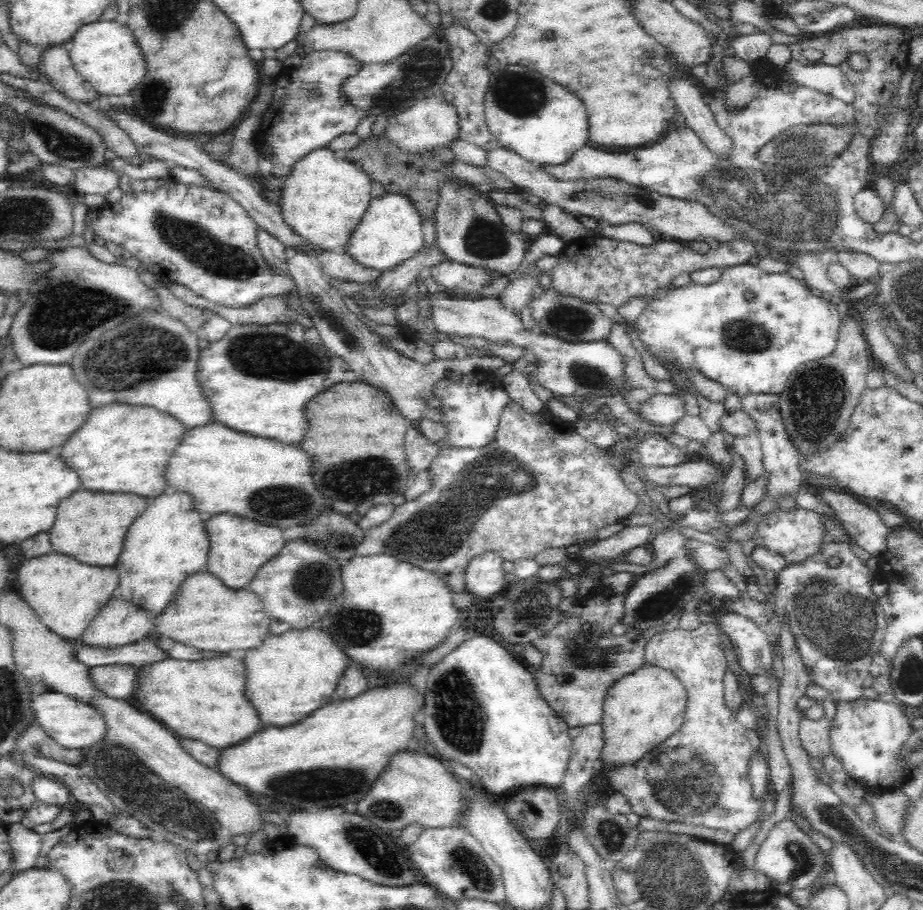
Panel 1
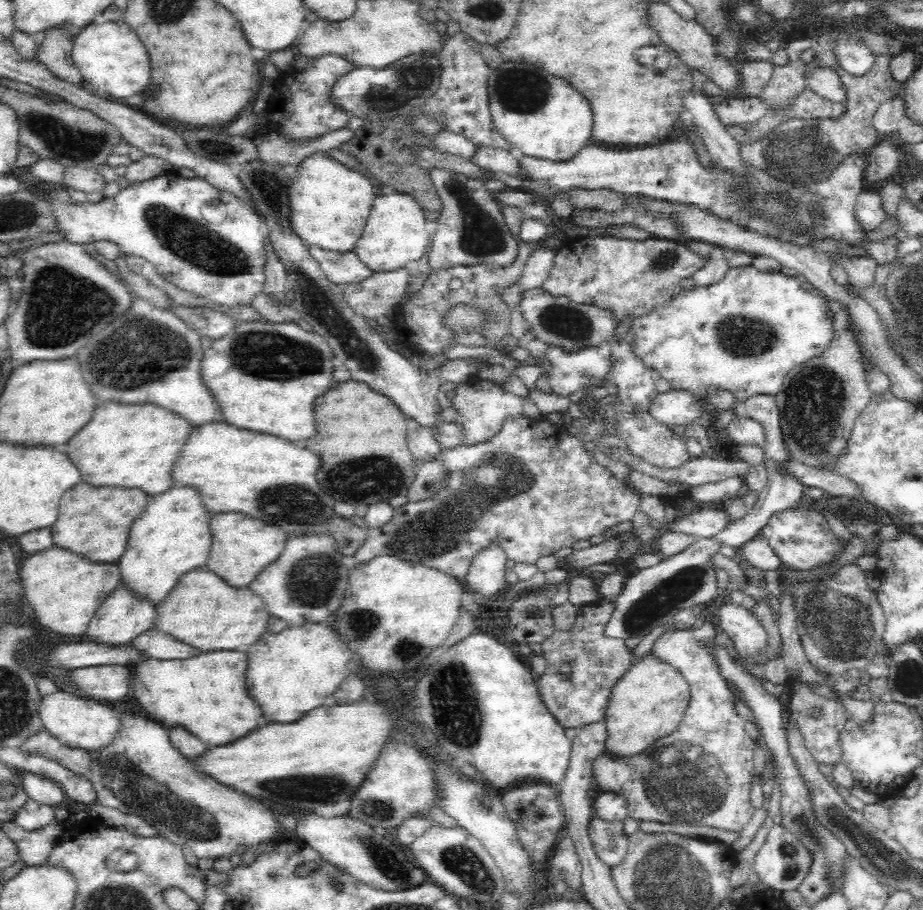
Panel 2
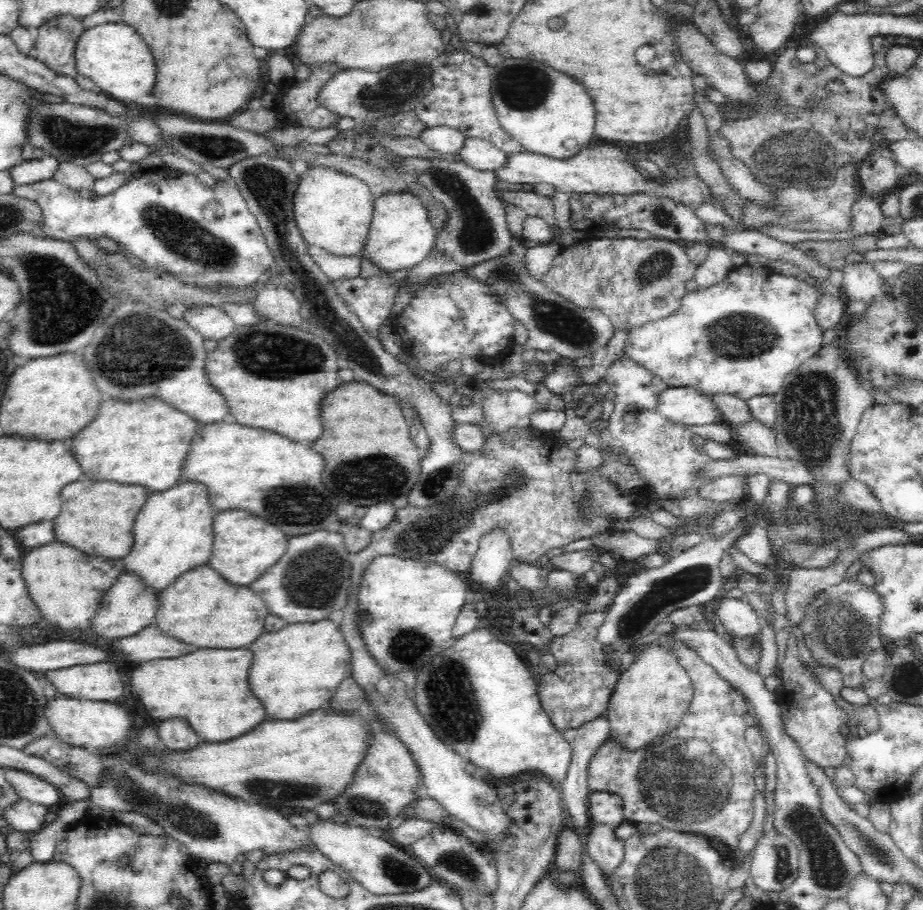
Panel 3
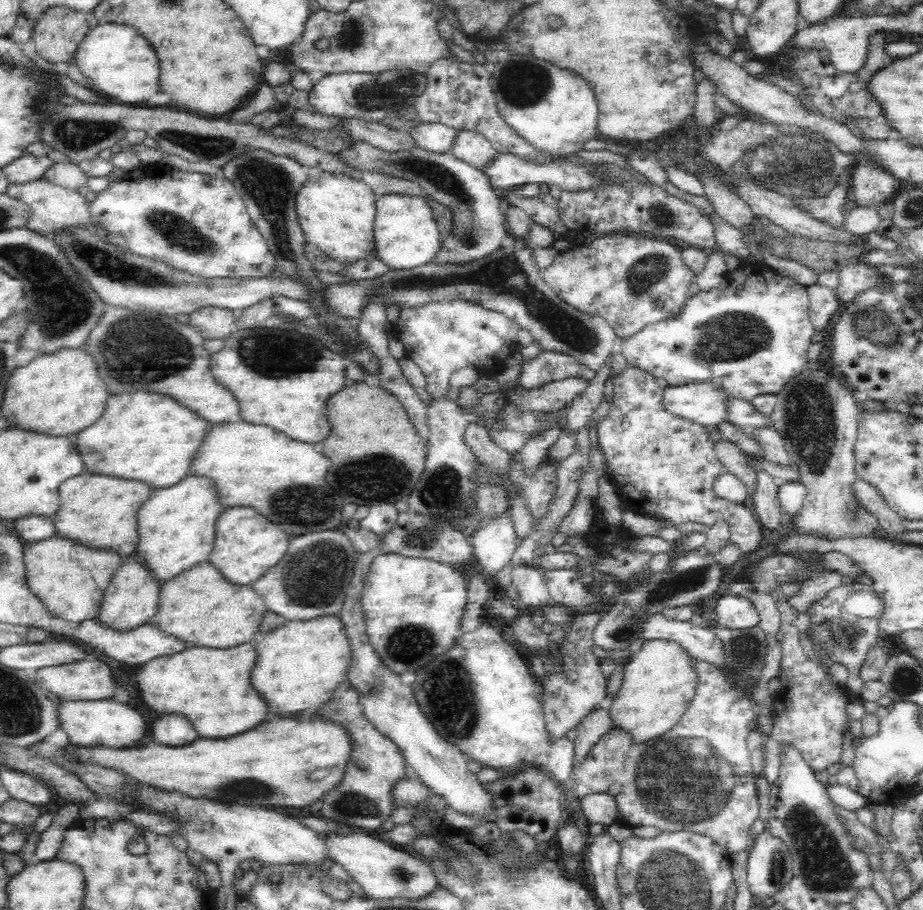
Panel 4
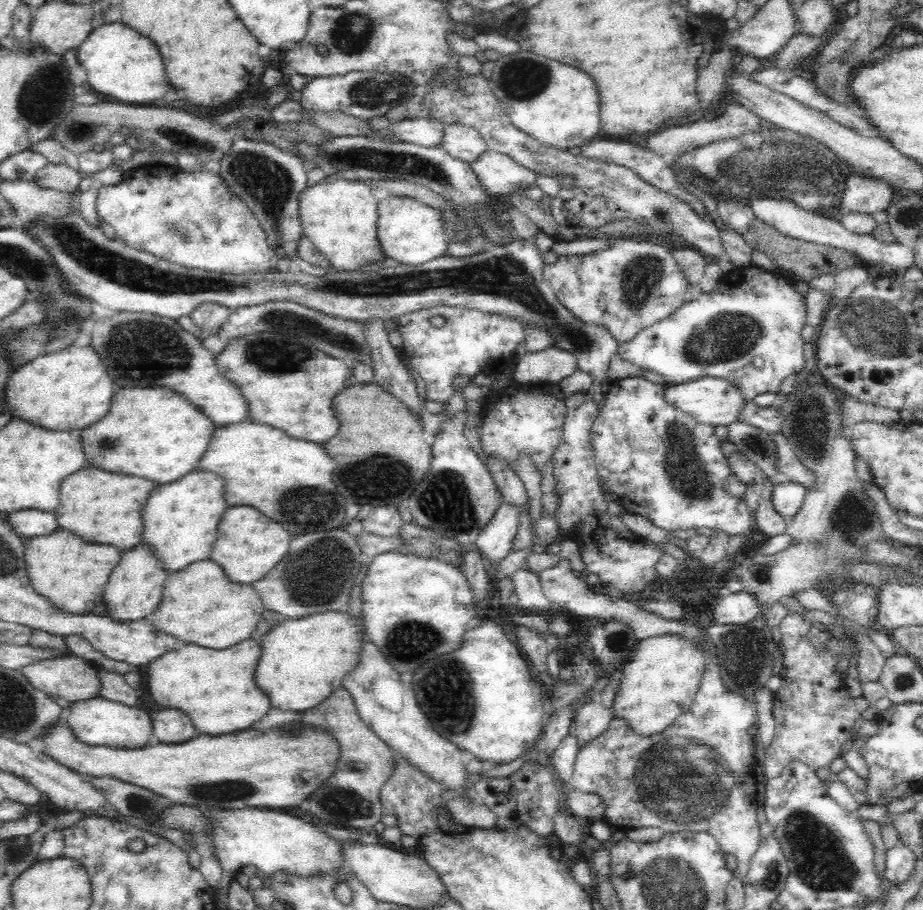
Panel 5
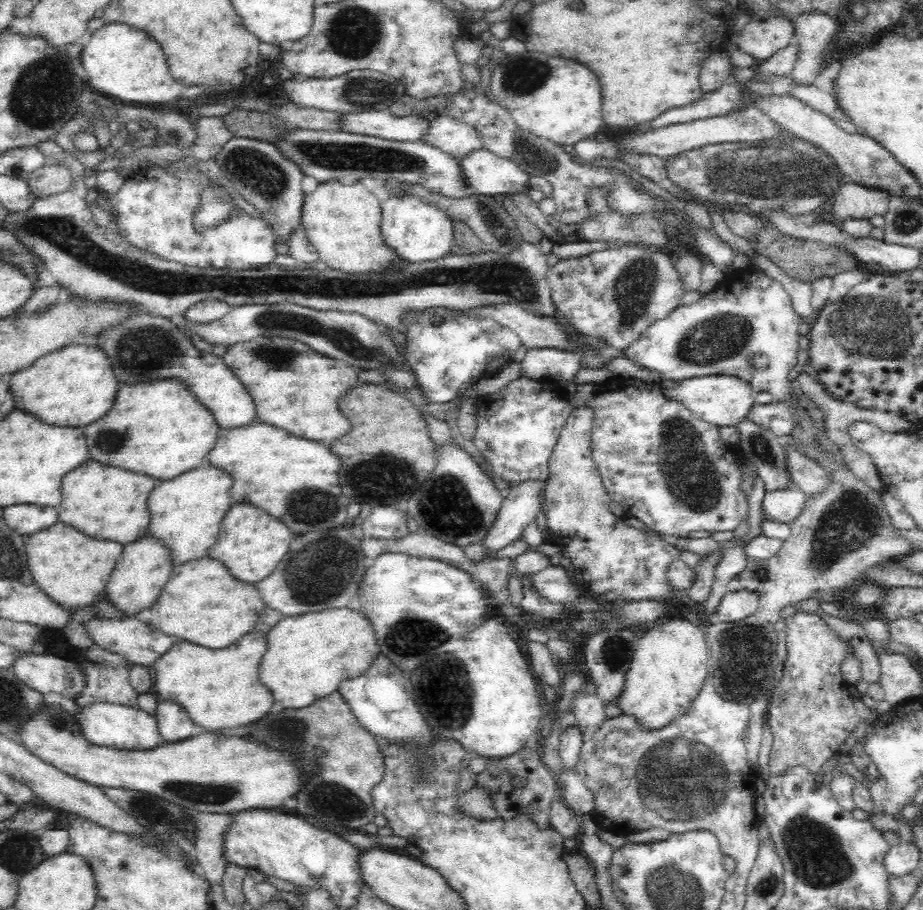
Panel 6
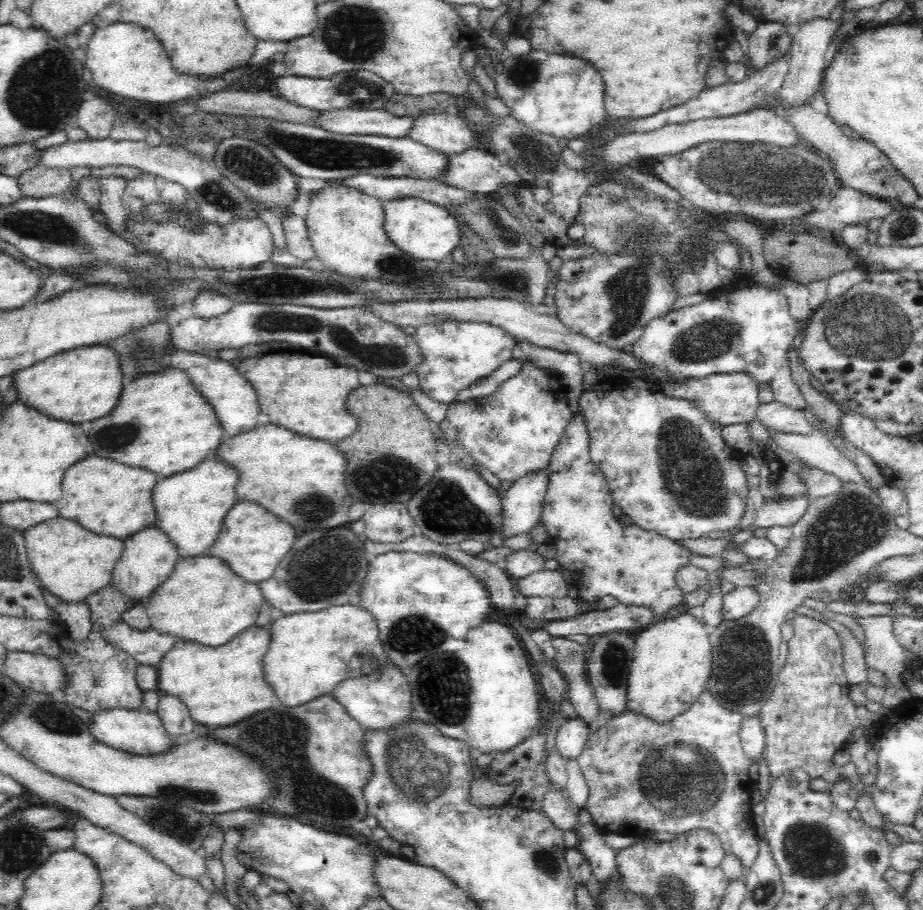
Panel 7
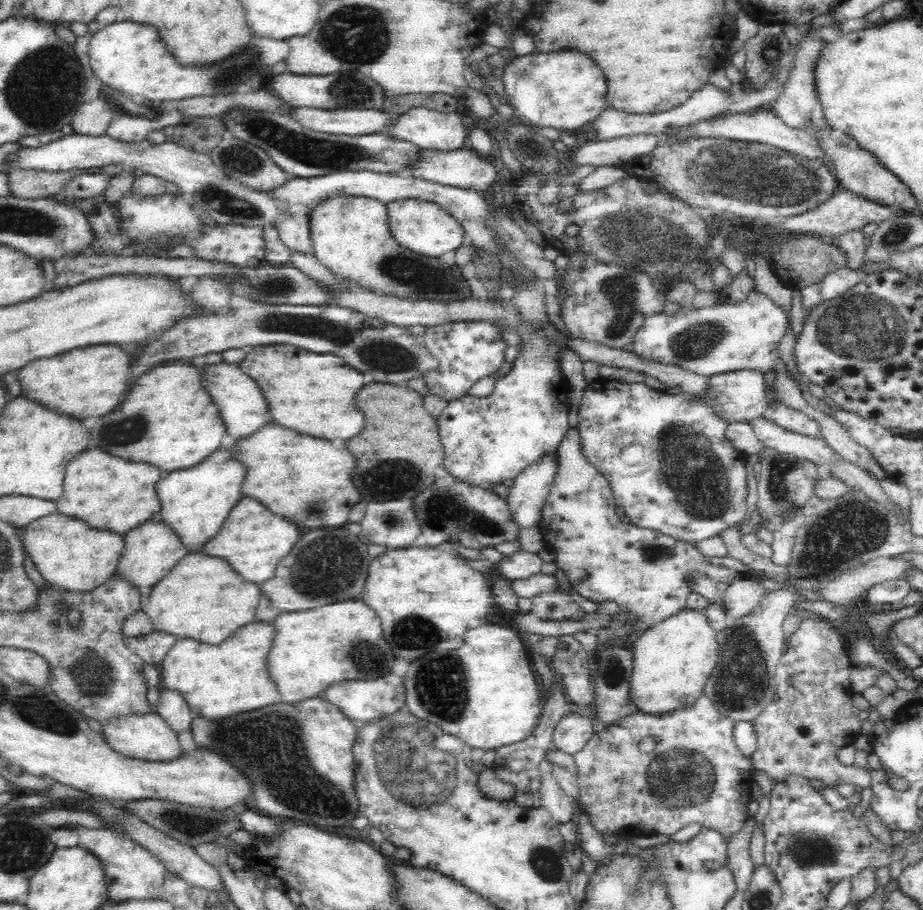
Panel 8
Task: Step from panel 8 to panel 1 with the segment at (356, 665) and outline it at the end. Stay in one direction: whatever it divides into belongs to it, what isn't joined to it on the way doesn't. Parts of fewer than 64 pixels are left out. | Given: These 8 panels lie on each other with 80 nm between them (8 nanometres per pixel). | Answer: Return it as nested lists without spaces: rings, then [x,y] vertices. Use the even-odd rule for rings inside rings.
[[[321,628],[285,632],[281,635],[270,633],[264,642],[256,648],[245,652],[245,668],[247,669],[246,698],[256,710],[258,719],[264,728],[287,728],[302,723],[312,712],[329,704],[337,688],[342,672],[351,663],[348,657],[332,642],[331,636]]]

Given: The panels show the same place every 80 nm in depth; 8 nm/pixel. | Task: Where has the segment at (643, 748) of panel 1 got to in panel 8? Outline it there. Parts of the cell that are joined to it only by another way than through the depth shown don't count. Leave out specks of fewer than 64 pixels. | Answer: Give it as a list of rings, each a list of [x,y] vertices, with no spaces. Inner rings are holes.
[[[684,608],[662,622],[649,626],[631,640],[633,670],[630,678],[630,701],[635,710],[652,716],[664,716],[692,706],[703,694],[706,682],[718,661],[715,630],[710,628],[704,612]]]

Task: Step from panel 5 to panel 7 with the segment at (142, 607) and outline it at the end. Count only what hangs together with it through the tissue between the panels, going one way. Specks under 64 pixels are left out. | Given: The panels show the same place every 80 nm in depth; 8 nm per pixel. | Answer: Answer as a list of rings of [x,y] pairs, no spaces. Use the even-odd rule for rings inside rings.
[[[153,525],[148,526],[123,541],[123,553],[113,568],[109,586],[121,594],[127,606],[138,606],[154,596],[156,588],[168,580],[178,561],[175,546],[169,542],[167,536]]]

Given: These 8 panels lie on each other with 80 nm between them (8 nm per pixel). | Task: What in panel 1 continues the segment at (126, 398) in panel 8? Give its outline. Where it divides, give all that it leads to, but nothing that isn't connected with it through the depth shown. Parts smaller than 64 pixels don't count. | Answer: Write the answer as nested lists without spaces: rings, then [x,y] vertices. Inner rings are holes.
[[[108,404],[91,409],[86,420],[56,451],[64,464],[79,478],[81,488],[92,492],[128,493],[142,498],[166,492],[160,472],[172,456],[182,436],[182,426],[155,408],[132,408],[128,404]]]

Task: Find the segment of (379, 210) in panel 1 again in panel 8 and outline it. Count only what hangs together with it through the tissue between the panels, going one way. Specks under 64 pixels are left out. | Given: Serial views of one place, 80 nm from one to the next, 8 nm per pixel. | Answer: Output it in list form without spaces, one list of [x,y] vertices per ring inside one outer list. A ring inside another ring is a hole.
[[[406,198],[385,204],[388,214],[388,230],[401,248],[422,257],[440,259],[448,252],[455,252],[466,244],[465,232],[448,212],[432,202],[418,198]]]

